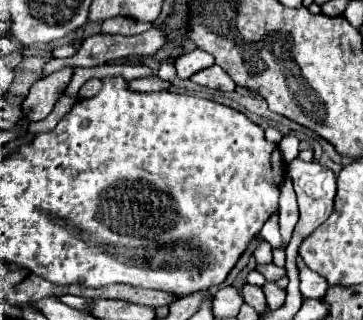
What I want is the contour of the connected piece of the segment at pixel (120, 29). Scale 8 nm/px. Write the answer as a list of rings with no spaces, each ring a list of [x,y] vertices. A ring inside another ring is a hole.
[[[114,16],[110,20],[104,20],[104,24],[102,24],[104,34],[126,34],[126,36],[140,34],[140,32],[144,32],[148,28],[152,28],[152,24],[134,20],[130,16]]]

